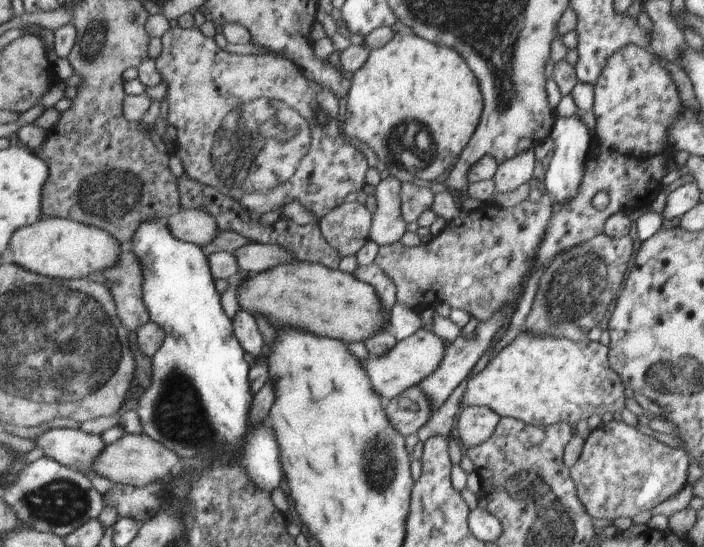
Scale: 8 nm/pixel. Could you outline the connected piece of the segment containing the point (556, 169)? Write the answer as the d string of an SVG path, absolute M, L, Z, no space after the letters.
M577 115L555 116L550 137L553 154L551 154L551 159L547 164L543 180L545 184L543 186L545 186L548 194L553 196L555 203L566 203L579 192L579 186L581 186L581 180L583 180L585 162L593 140L583 121Z

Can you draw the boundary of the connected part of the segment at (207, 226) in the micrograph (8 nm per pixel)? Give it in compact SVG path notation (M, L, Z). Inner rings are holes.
M182 208L167 218L171 232L181 240L203 248L218 234L215 219L205 209Z

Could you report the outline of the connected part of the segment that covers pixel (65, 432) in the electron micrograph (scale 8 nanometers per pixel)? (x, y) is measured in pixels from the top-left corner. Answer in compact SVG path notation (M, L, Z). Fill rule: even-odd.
M53 429L34 439L35 447L41 447L47 457L62 465L89 472L95 461L108 445L101 435L86 433L79 429Z

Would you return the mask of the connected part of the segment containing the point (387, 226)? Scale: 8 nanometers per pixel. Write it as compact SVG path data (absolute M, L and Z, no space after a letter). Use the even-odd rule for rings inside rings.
M383 174L374 188L377 207L372 213L368 238L378 247L397 243L405 232L406 223L399 212L400 183L395 177Z

